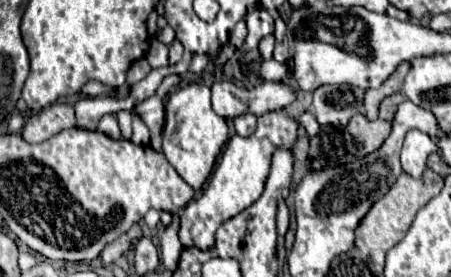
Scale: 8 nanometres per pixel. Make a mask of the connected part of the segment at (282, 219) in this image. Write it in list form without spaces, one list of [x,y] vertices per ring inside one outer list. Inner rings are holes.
[[[284,201],[278,205],[276,223],[278,223],[278,235],[280,235],[280,241],[282,241],[282,237],[286,235],[286,229],[288,229],[288,207],[286,207]]]

